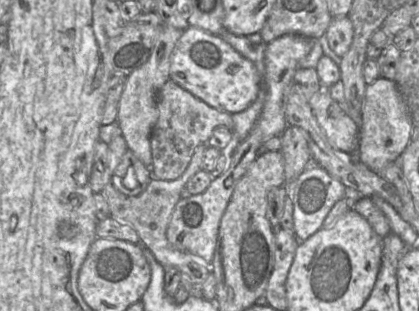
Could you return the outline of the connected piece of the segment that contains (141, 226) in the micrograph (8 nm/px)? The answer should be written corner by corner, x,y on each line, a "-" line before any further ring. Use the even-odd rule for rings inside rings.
200,145
195,149
186,170
176,180
166,181
152,177
146,189
137,196
126,196
114,186
111,180
101,192
106,198
111,216
121,222
130,224
139,235
139,244
141,244
143,248
148,249
157,262
163,265
164,268
173,267
178,269
182,274
187,275
196,285
201,285
205,281
211,272
210,266
201,262
193,255
174,248
167,239
166,231
174,207
182,198
181,191
189,179
201,170
204,154
208,147
210,146

